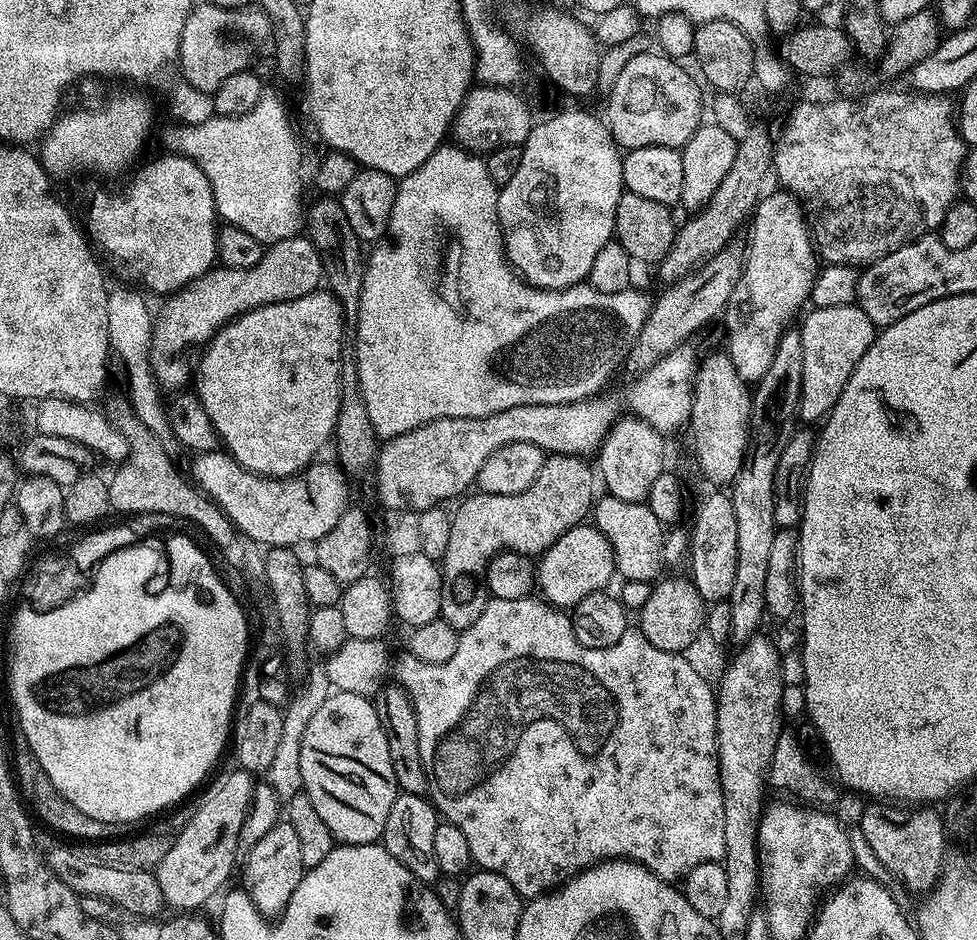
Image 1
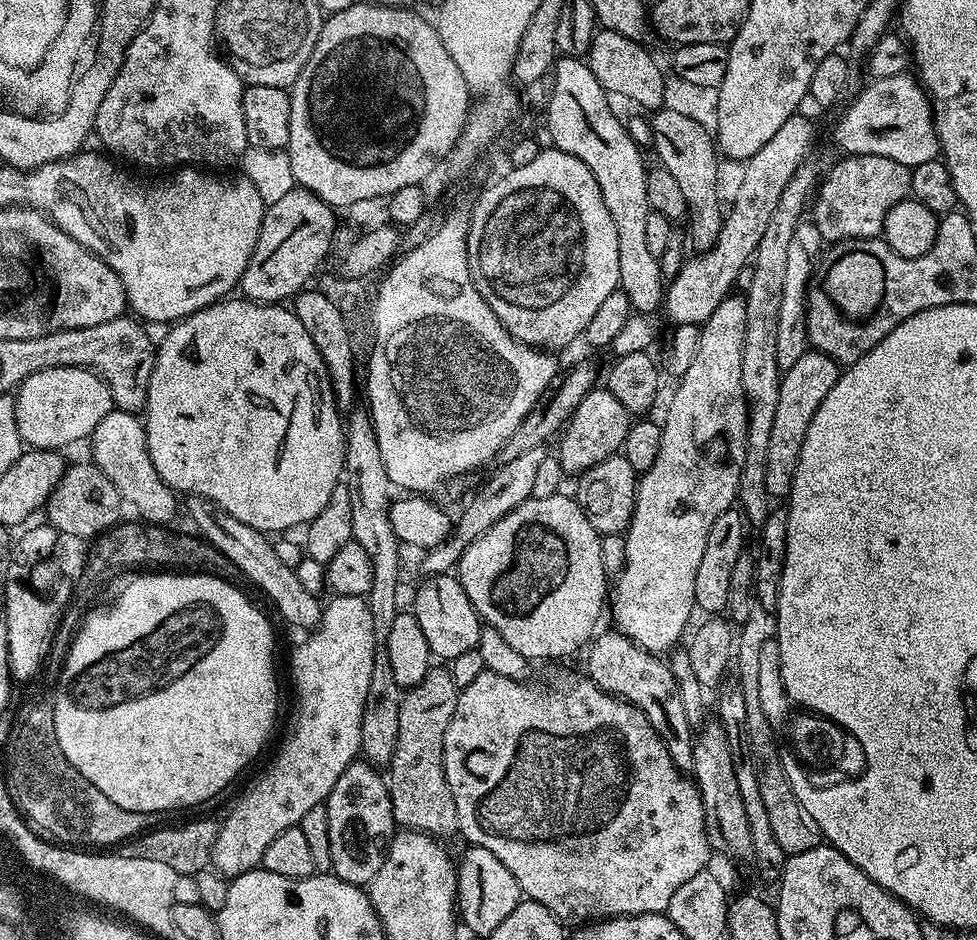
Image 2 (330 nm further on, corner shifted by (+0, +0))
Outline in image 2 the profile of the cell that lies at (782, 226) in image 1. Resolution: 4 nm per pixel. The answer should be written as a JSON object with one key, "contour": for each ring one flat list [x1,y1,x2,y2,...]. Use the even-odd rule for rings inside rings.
{"contour":[[730,294,718,302,718,310,710,314,706,323,699,325,699,330,697,353,688,368,683,369,681,376,684,377,662,419,662,446,658,458,654,458,654,466,643,472,636,485,634,514,624,536,626,558,610,596,610,616,612,612,618,631,646,651,657,654,669,651,668,646,683,634,694,613,694,578,706,550,706,538,710,538,710,526,714,526,718,514,737,503,742,462,746,462,748,404,742,390,742,342,746,338,743,295]]}

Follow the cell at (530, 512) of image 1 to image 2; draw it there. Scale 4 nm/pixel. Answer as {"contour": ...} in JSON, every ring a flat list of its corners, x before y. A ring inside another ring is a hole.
{"contour":[[597,386,593,388,586,398,582,398,578,410,568,419,564,425,564,431,559,437,560,465,565,474,579,474,590,470,590,466,598,466,608,456,617,455,624,447,624,439,628,433,630,414,614,398,614,394,609,392,607,387]]}

